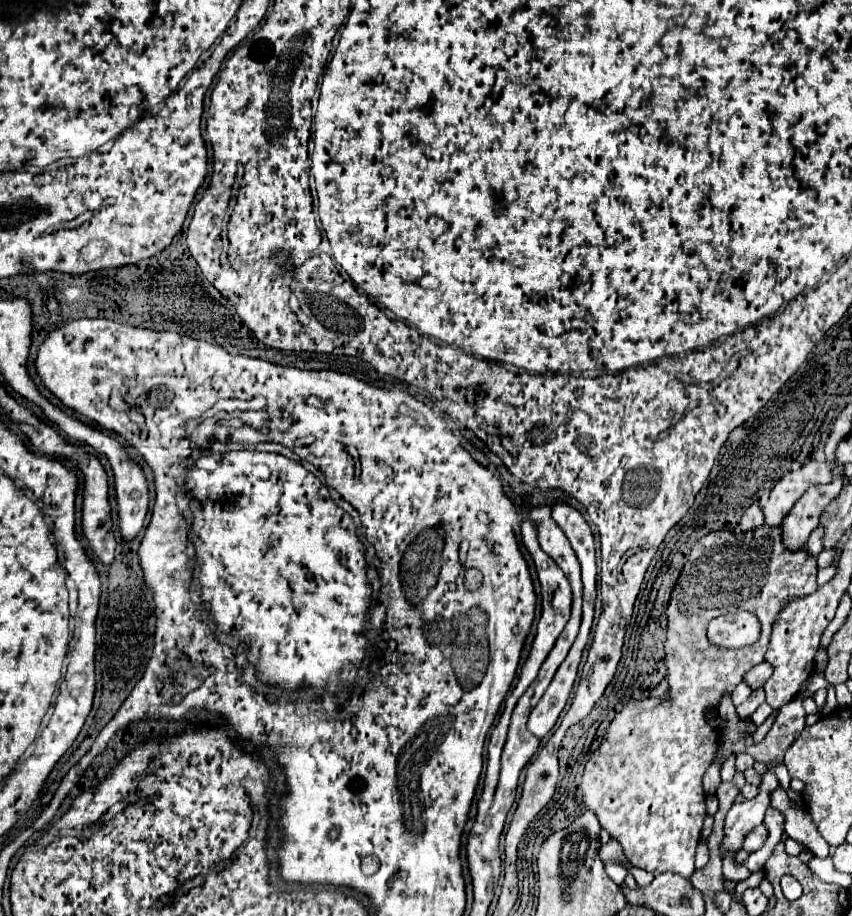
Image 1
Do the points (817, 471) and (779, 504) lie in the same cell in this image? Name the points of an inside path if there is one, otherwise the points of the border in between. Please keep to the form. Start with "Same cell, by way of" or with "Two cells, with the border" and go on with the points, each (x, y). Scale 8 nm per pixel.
Same cell, by way of (799, 486)

